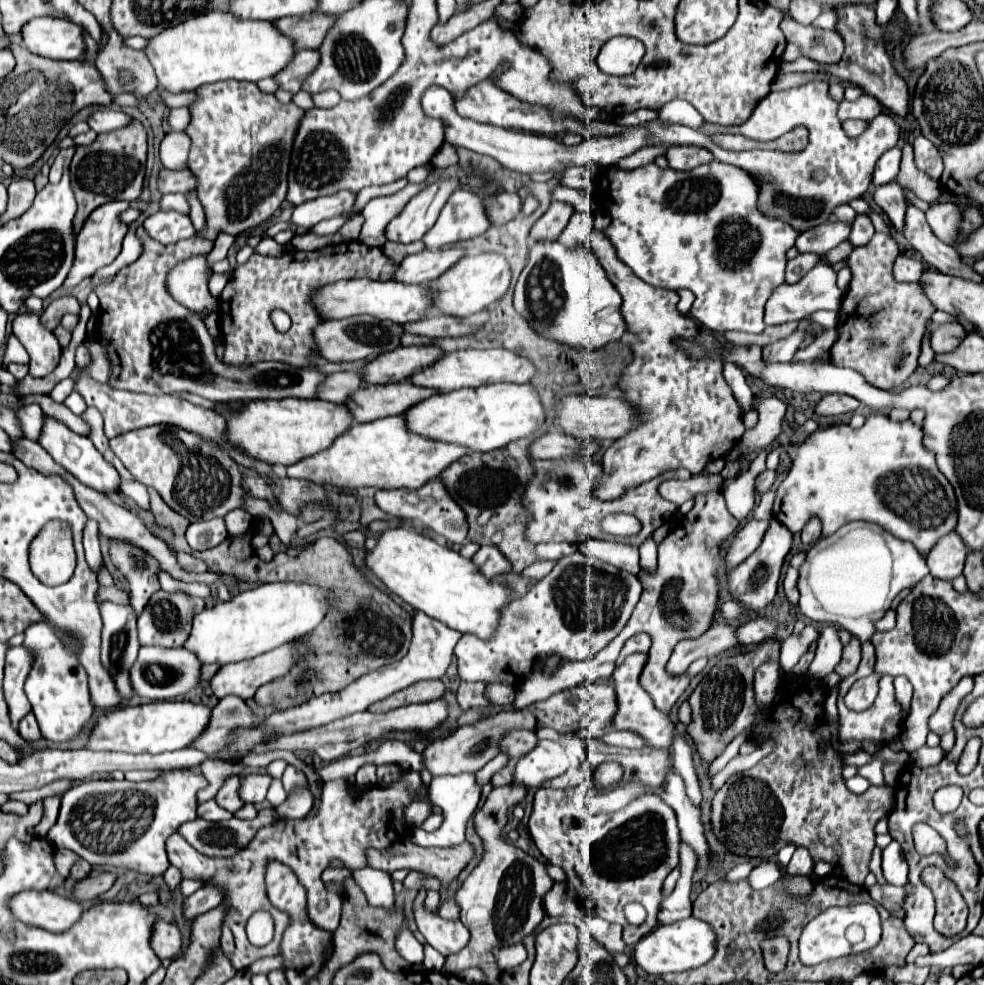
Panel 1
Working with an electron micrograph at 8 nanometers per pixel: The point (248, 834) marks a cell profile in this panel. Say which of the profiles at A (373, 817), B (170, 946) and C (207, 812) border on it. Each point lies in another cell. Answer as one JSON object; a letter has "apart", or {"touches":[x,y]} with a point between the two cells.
{"A":{"touches":[228,856]},"B":"apart","C":{"touches":[214,821]}}

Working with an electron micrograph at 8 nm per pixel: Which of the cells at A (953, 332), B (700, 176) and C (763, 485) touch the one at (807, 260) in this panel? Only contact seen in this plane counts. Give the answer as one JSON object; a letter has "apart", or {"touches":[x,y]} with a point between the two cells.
{"A":"apart","B":{"touches":[784,271]},"C":"apart"}

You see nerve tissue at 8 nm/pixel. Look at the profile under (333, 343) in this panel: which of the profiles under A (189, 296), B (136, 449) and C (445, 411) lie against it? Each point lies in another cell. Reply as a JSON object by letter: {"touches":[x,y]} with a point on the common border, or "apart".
{"A":"apart","B":"apart","C":"apart"}

